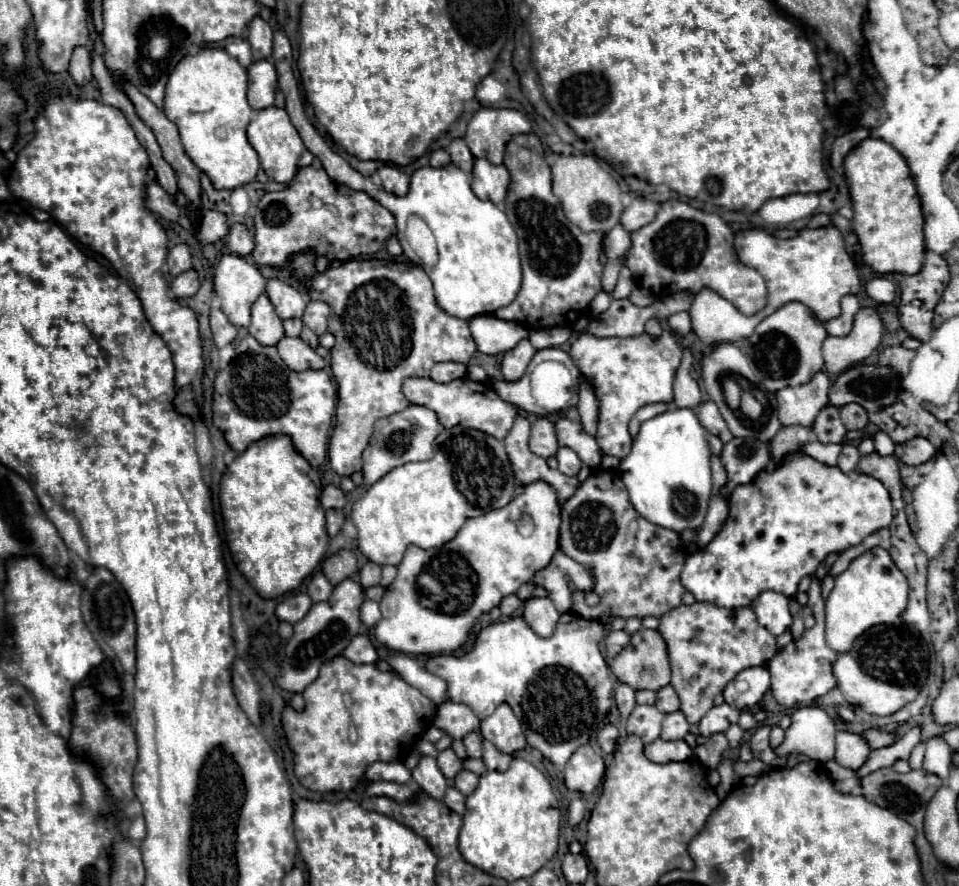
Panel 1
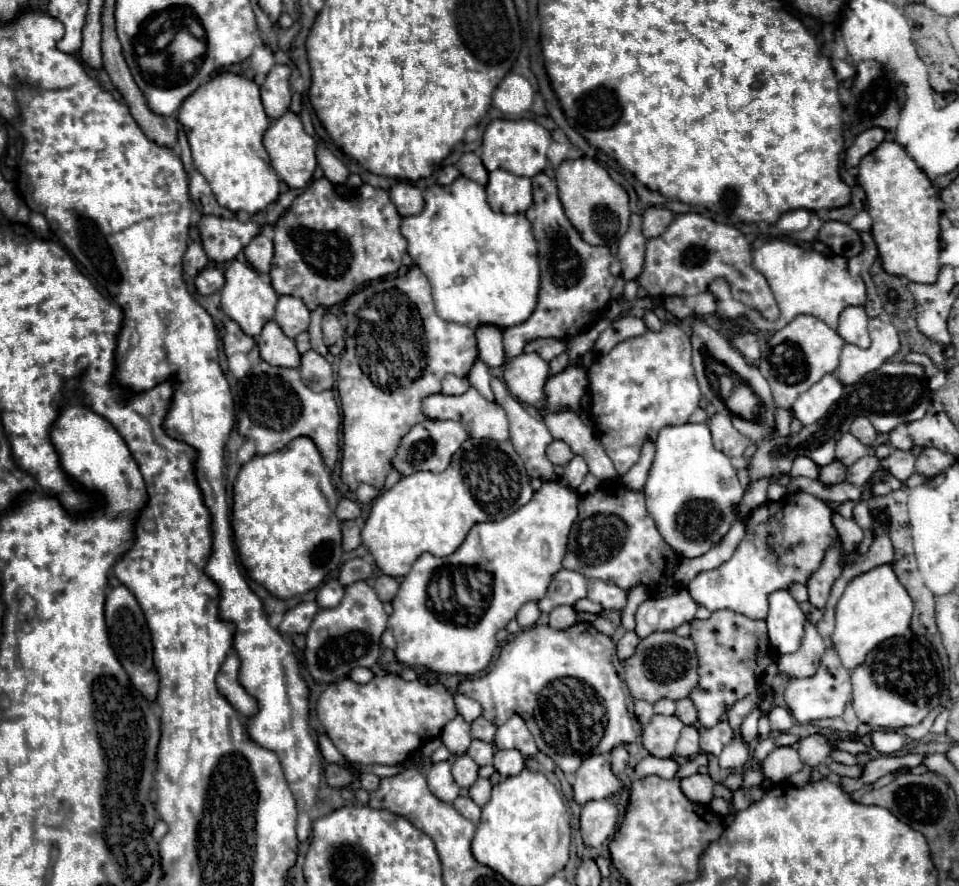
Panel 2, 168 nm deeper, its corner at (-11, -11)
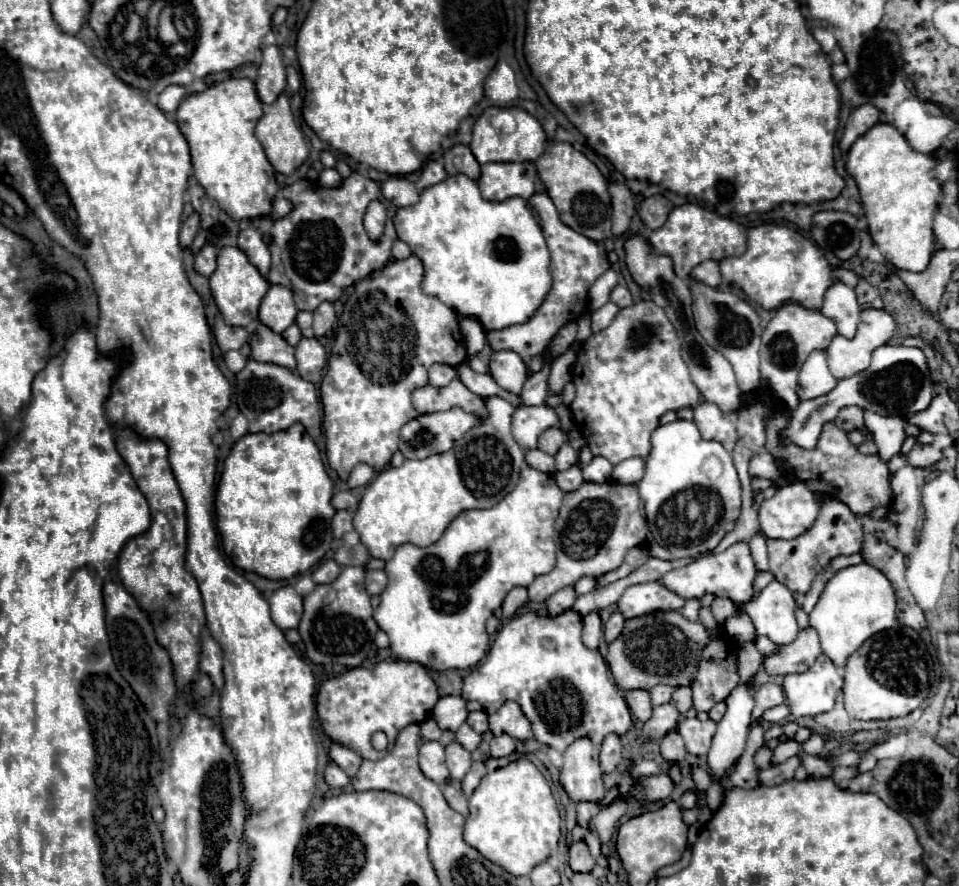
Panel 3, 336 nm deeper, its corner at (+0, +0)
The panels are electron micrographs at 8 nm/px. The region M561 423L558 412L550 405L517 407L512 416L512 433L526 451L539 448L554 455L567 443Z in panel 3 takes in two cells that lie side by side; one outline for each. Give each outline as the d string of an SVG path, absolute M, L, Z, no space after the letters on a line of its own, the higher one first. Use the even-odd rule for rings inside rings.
M550 405L517 407L512 416L512 433L526 451L537 448L539 435L547 428L560 427L558 412Z
M560 427L547 428L539 435L537 448L546 454L556 454L566 442L566 433Z

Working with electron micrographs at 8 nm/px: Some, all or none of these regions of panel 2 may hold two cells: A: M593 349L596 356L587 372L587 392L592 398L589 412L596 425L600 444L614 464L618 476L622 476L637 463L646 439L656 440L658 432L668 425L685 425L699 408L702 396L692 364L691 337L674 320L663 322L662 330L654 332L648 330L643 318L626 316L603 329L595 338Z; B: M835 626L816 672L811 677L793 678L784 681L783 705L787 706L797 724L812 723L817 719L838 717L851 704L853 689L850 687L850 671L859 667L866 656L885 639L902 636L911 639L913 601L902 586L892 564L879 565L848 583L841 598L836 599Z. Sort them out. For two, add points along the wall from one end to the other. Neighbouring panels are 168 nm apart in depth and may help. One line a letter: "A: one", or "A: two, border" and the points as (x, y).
A: two, border (648, 330), (639, 336), (626, 338), (611, 350), (596, 355)
B: two, border (830, 643), (833, 645), (839, 661), (849, 671)

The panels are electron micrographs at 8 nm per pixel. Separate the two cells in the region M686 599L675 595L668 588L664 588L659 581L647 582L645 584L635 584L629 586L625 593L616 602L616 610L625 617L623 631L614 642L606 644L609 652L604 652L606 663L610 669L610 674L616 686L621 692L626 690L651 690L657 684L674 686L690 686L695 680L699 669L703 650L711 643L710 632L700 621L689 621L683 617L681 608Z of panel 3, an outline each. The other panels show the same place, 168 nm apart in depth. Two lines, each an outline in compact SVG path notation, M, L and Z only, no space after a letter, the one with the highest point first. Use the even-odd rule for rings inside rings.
M659 581L647 582L629 586L616 602L616 610L625 619L630 619L659 609L681 611L685 601L686 599L675 595L675 592L664 588Z
M659 609L643 616L625 620L623 631L614 642L606 644L609 652L604 652L606 663L616 686L621 692L626 690L651 690L657 684L674 686L690 686L695 680L699 669L703 650L711 643L710 632L700 621L689 621L680 611L674 609Z

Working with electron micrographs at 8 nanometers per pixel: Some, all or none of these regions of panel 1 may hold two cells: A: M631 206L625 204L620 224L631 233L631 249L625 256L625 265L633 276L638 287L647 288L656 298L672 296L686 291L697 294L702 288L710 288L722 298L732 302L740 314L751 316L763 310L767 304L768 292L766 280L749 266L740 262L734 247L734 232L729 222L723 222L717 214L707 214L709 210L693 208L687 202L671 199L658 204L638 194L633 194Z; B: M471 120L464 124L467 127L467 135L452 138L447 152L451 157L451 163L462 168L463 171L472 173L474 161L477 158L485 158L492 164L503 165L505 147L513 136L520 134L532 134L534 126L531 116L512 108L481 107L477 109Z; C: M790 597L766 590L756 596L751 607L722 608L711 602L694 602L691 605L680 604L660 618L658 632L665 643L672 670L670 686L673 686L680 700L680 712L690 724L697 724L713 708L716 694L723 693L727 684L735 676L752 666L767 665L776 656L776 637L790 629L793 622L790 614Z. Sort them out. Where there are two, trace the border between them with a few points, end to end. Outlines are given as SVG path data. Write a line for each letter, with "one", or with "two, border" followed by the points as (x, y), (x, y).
A: two, border (660, 204), (652, 220), (631, 233)
B: two, border (463, 136), (462, 138), (470, 152), (476, 158)
C: two, border (750, 607), (755, 614), (757, 622), (775, 637)

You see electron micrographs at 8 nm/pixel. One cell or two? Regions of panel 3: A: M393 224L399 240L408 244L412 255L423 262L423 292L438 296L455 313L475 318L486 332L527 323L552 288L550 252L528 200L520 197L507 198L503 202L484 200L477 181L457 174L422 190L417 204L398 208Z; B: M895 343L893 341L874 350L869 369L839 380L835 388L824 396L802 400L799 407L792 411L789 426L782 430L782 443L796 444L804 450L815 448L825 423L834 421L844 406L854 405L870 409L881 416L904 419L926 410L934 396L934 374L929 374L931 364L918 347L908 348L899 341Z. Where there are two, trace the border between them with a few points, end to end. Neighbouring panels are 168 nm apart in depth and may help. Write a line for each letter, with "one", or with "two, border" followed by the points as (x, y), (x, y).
A: one
B: one

